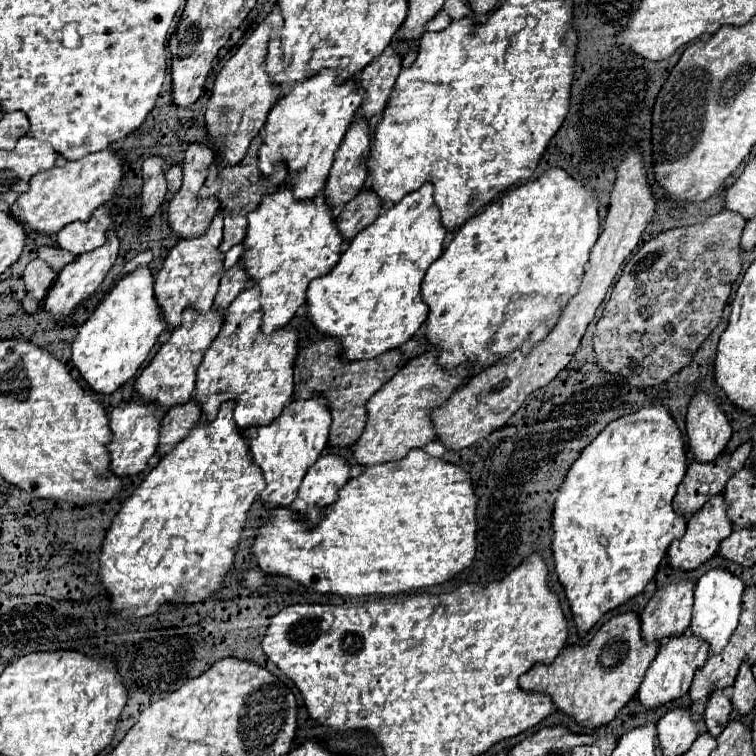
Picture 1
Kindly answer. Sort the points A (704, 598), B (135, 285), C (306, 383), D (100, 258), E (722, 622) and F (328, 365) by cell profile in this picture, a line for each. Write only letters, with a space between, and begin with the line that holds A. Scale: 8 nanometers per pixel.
A E
B
C F
D

